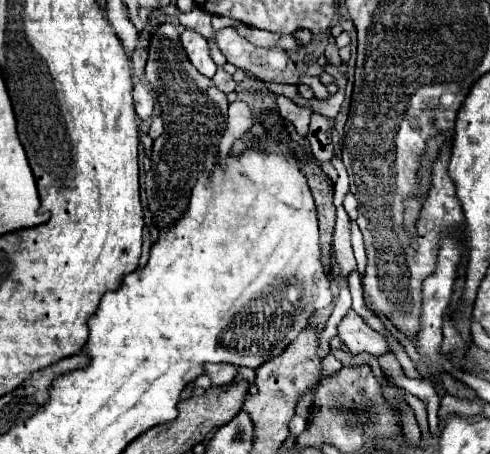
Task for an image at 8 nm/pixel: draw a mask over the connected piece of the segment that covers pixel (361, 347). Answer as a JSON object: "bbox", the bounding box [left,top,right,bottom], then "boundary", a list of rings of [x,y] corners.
{"bbox":[337,310,389,356],"boundary":[[[349,310],[345,314],[345,318],[339,324],[337,334],[339,334],[339,338],[343,340],[343,344],[347,346],[347,350],[351,354],[369,352],[373,356],[383,356],[383,354],[389,352],[385,336],[375,332],[371,326],[367,326],[363,322],[363,318],[359,314],[355,314],[353,310]]]}

